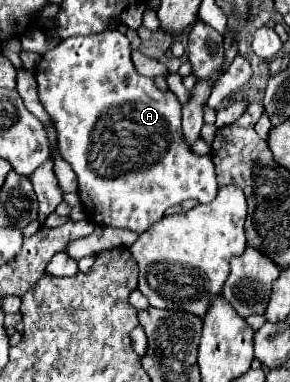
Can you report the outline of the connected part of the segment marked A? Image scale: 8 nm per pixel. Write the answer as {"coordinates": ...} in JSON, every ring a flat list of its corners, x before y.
{"coordinates":[[105,30,89,36,73,36,61,40,45,56,35,74,39,98,51,118,55,118,59,152,77,174,79,198,87,218,99,226,143,234,163,218,169,206,181,204,189,198,205,204,217,196,215,164,211,155,195,156,183,140,181,102,171,90,161,92,153,78,137,74,131,62,131,44,125,34,119,30]]}

